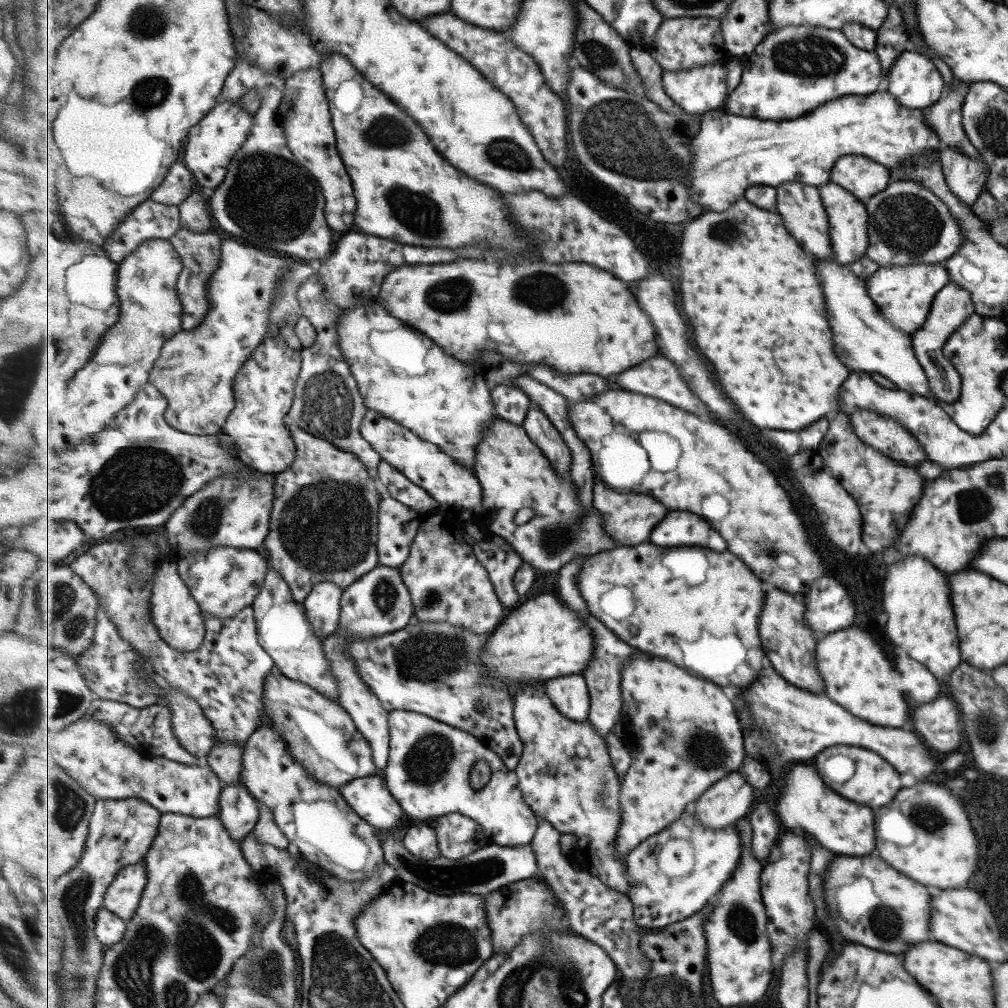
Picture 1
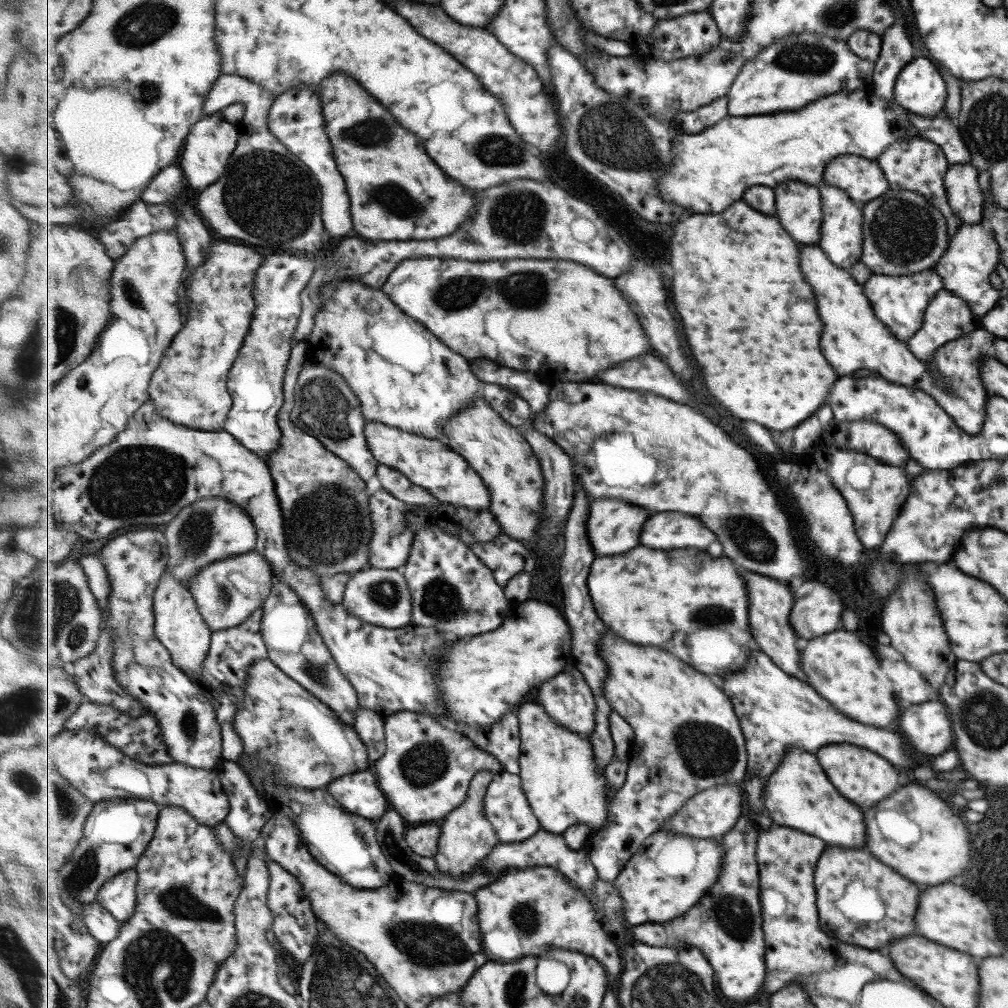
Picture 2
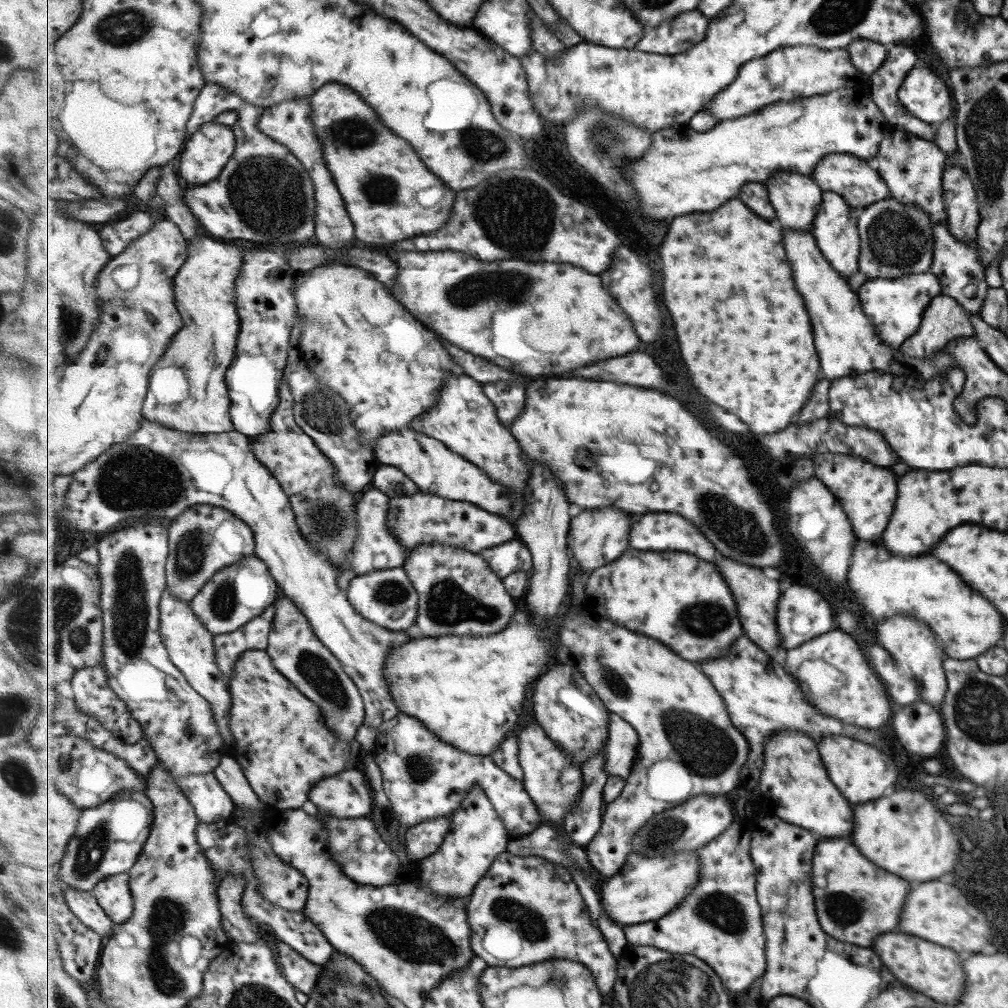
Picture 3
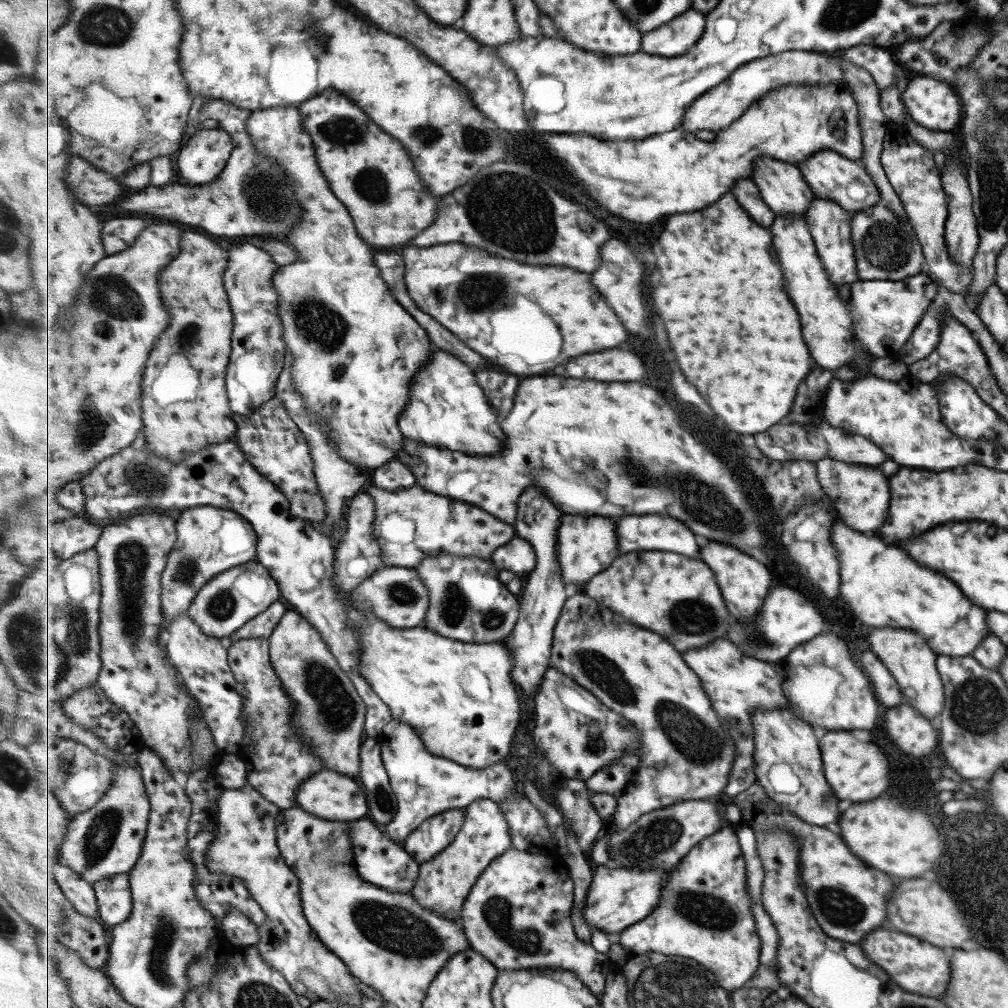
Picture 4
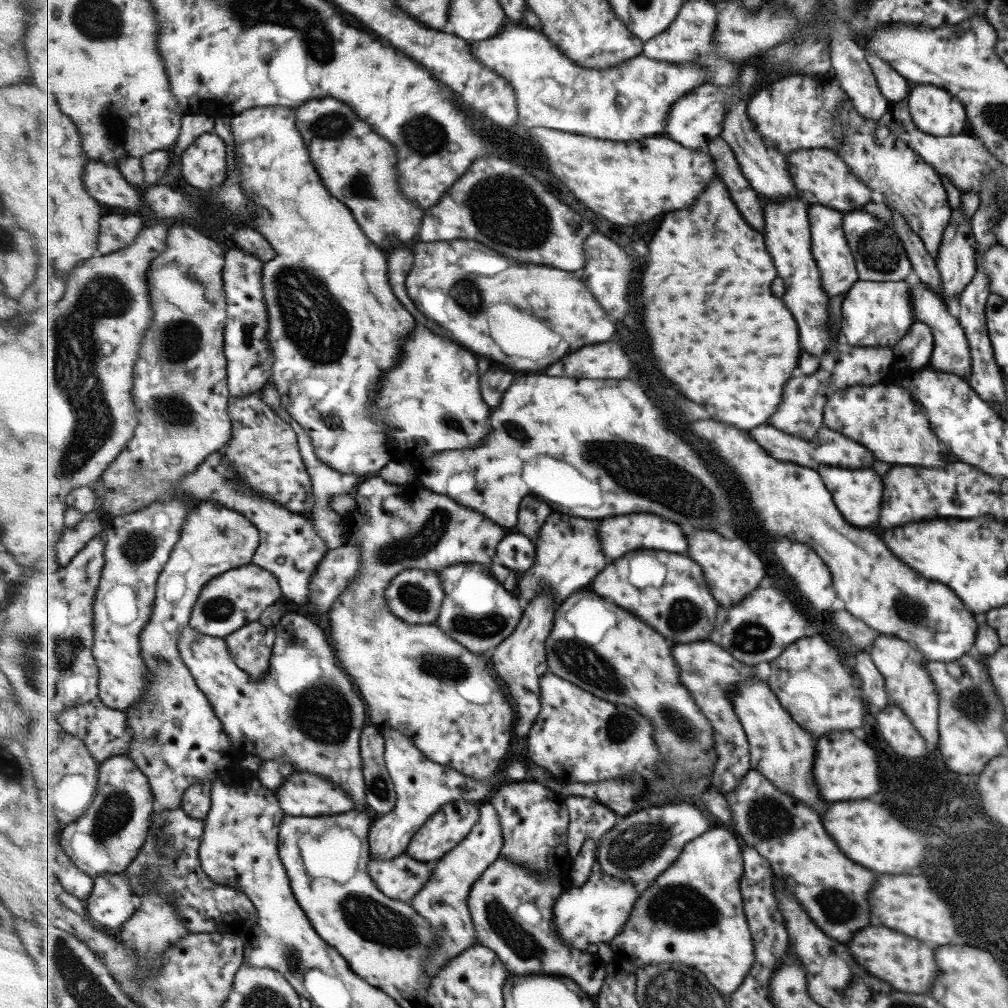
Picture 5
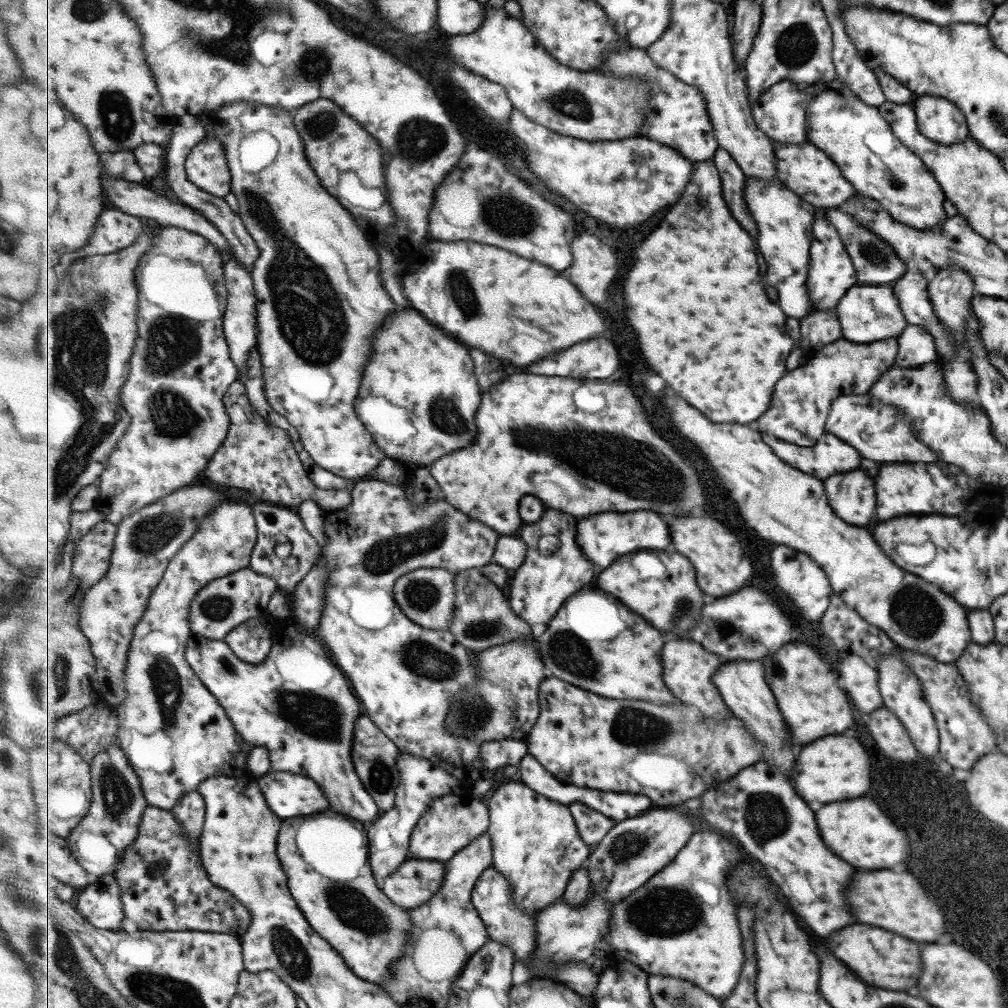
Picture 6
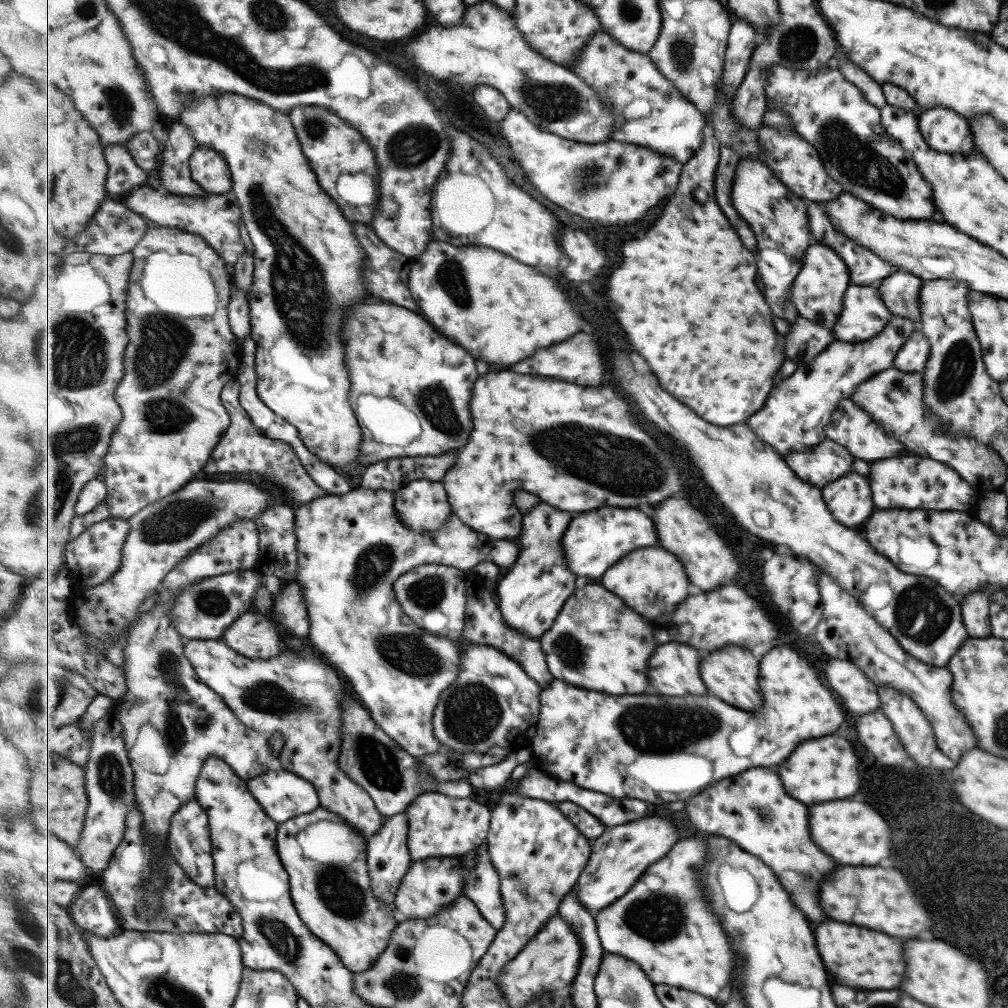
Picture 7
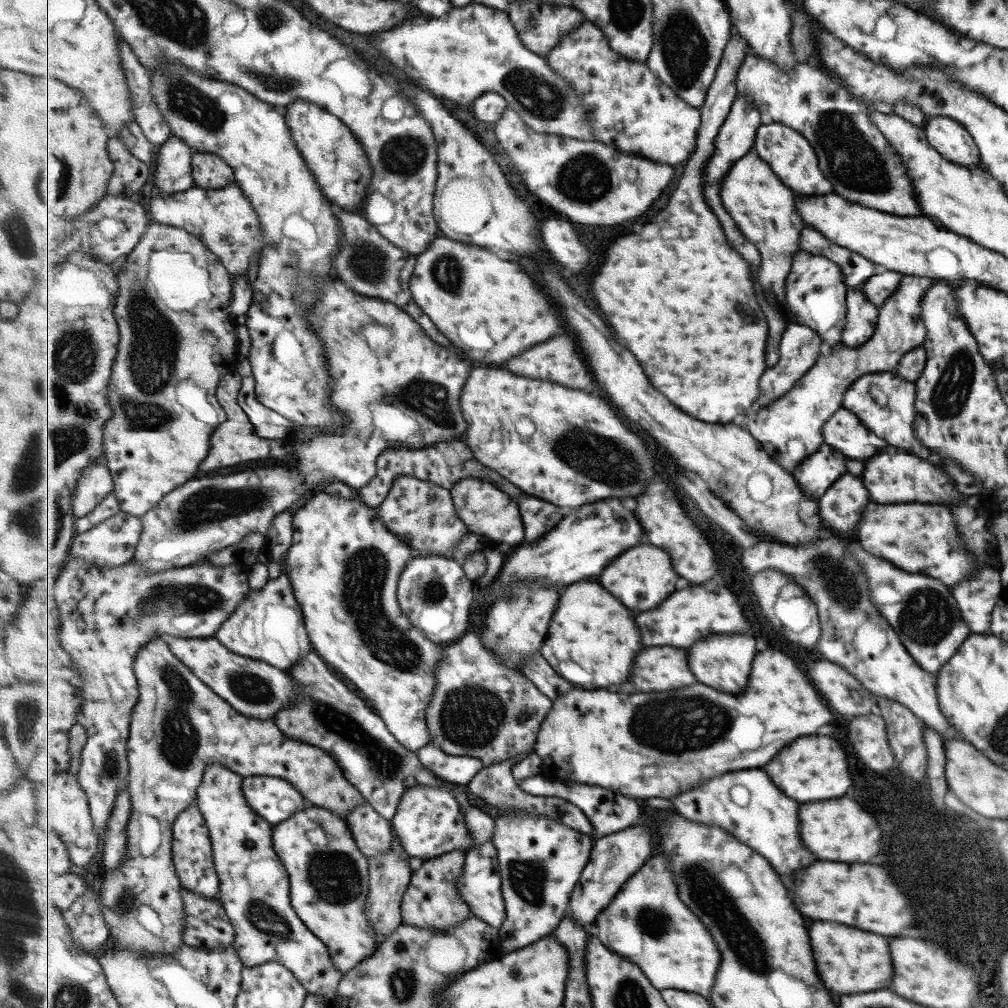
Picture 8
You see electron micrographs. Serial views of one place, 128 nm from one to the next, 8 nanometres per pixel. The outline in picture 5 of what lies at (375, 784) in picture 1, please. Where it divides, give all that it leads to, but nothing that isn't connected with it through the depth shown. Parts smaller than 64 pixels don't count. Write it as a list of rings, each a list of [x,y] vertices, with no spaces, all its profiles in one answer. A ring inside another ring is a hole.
[[[300,771],[299,774],[295,772],[293,776],[289,776],[287,782],[275,794],[283,811],[289,816],[323,817],[357,810],[353,797],[339,783],[333,781],[332,778],[311,774],[309,771]]]

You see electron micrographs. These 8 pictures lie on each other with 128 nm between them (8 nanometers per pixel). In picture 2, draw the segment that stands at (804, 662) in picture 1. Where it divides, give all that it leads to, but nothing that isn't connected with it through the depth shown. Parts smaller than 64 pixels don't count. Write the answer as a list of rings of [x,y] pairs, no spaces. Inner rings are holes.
[[[749,570],[741,572],[741,575],[747,579],[749,624],[757,648],[767,653],[773,662],[785,670],[787,674],[798,677],[805,682],[805,669],[801,663],[803,662],[803,639],[797,635],[797,631],[792,625],[792,612],[793,606],[795,606],[793,587]]]

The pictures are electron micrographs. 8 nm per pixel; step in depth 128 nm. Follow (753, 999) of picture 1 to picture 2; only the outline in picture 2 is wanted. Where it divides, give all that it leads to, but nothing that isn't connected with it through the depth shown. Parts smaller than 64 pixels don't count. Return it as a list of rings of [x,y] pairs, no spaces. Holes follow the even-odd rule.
[[[745,812],[735,828],[724,834],[720,842],[726,847],[726,862],[720,880],[704,894],[702,902],[691,910],[689,918],[683,916],[668,924],[645,923],[632,926],[631,930],[635,940],[649,946],[675,946],[679,940],[701,946],[717,970],[717,984],[721,994],[735,1002],[757,999],[765,987],[768,974],[760,865],[757,859],[759,833],[755,816]]]

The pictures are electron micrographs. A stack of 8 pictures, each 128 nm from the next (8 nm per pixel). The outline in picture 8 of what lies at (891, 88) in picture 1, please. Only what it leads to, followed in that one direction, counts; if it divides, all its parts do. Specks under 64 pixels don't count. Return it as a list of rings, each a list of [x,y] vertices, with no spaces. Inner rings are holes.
[[[937,115],[927,118],[923,129],[925,140],[942,158],[969,168],[979,165],[977,146],[965,127],[957,121]]]

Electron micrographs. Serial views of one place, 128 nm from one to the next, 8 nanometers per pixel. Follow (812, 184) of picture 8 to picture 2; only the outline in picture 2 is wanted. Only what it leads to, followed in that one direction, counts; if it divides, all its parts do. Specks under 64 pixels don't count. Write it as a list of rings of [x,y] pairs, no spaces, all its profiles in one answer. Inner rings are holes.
[[[857,156],[837,158],[833,166],[829,166],[829,174],[825,174],[825,182],[836,186],[848,194],[853,202],[867,204],[888,189],[883,171],[874,160]]]

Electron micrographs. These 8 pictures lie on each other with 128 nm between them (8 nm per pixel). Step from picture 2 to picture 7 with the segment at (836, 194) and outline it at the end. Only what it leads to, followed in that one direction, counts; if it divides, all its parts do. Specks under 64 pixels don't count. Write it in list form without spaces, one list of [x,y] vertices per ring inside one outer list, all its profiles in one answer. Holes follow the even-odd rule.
[[[813,243],[805,248],[805,264],[793,282],[793,301],[801,316],[827,329],[836,324],[843,308],[845,288],[849,286],[849,269],[835,250],[825,243]]]

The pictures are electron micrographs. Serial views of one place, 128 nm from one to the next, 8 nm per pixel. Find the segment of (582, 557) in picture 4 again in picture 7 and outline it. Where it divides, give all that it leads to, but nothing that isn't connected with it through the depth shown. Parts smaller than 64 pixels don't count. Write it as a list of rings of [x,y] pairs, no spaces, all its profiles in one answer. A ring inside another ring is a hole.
[[[544,502],[525,514],[523,530],[518,539],[522,547],[519,560],[497,585],[499,606],[505,621],[513,629],[538,640],[543,638],[560,616],[567,598],[571,598],[582,587],[577,586],[579,576],[569,567],[561,543],[572,520],[572,513],[558,510]]]

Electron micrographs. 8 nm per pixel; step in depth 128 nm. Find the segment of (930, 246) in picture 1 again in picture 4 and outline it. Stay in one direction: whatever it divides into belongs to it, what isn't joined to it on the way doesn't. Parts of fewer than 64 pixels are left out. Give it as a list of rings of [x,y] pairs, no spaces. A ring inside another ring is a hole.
[[[873,205],[855,211],[851,220],[851,242],[855,248],[855,260],[857,260],[857,276],[861,281],[873,279],[902,279],[913,275],[919,275],[924,258],[917,237],[909,221],[899,219],[893,211],[887,207]]]

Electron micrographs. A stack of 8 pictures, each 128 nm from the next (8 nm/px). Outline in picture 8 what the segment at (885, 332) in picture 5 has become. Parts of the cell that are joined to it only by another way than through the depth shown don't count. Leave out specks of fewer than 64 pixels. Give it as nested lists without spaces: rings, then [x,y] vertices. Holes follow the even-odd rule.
[[[859,286],[850,288],[844,332],[841,332],[841,344],[846,347],[865,344],[873,334],[877,316],[878,308],[865,297],[865,293],[859,289]]]

